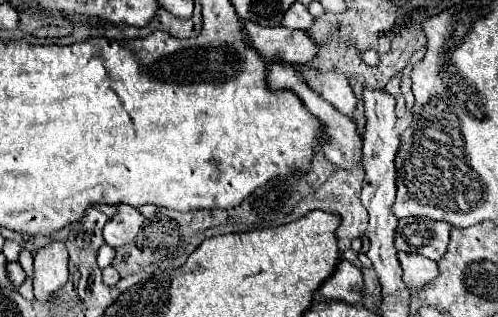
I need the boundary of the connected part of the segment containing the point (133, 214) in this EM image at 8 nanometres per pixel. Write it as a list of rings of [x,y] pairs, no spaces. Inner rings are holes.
[[[117,204],[117,214],[109,218],[109,222],[103,226],[103,238],[105,244],[119,248],[135,240],[139,228],[143,226],[145,218],[141,212],[127,204]]]

